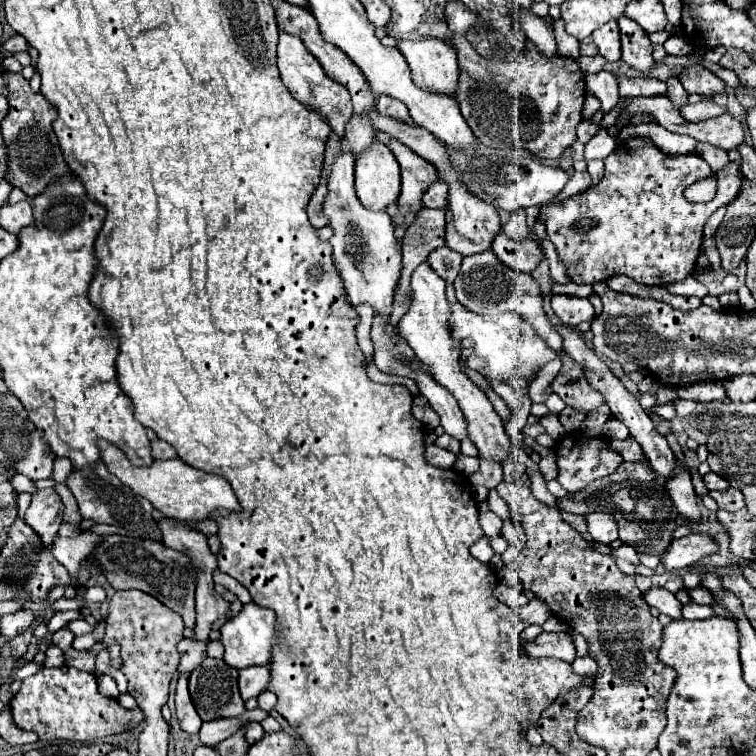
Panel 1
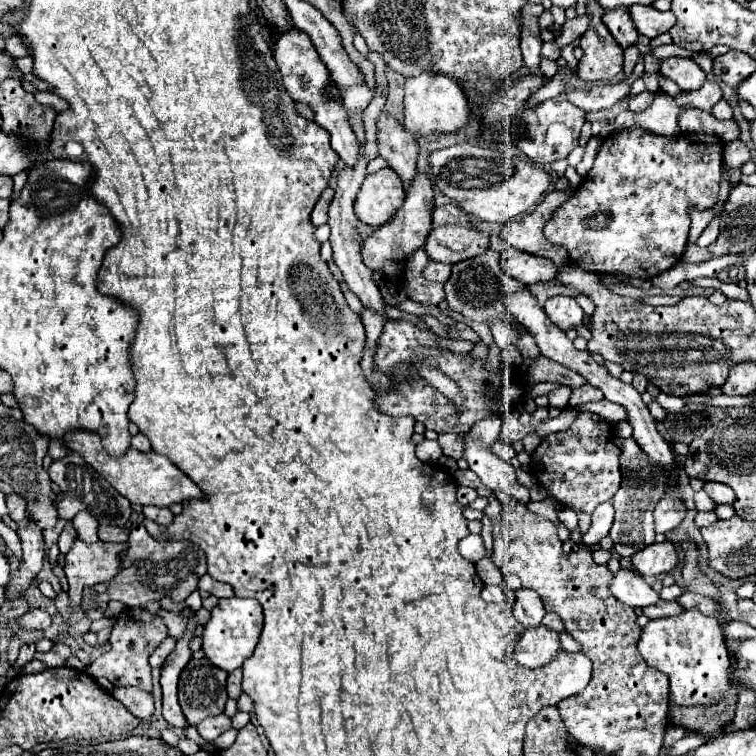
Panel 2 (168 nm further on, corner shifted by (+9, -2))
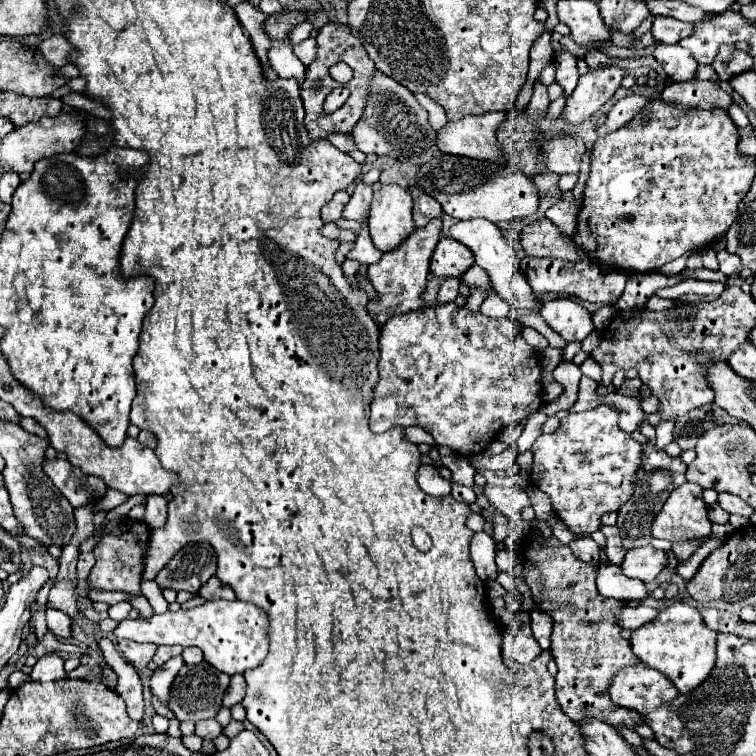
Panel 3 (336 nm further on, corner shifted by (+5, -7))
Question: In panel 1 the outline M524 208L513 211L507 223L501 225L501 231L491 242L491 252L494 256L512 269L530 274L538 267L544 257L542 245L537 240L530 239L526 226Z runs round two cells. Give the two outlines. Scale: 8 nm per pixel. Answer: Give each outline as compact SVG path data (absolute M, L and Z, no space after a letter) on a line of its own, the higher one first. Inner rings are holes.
M518 208L518 210L513 211L507 223L501 225L501 231L506 234L510 239L520 240L528 238L529 229L526 226L526 215L524 214L524 208Z
M502 231L494 236L491 252L504 265L526 274L536 269L544 257L542 245L537 240L530 237L520 240L510 239Z

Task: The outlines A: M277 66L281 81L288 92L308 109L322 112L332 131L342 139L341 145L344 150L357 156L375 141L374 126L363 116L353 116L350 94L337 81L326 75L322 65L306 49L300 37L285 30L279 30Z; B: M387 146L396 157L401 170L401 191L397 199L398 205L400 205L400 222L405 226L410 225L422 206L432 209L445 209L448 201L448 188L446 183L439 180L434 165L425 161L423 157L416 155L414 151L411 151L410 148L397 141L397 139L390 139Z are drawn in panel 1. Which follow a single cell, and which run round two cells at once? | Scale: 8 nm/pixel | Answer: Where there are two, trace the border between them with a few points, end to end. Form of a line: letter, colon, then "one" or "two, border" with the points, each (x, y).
A: two, border (353, 116), (345, 125), (343, 138)
B: two, border (438, 180), (431, 183), (422, 193), (420, 200), (423, 205)

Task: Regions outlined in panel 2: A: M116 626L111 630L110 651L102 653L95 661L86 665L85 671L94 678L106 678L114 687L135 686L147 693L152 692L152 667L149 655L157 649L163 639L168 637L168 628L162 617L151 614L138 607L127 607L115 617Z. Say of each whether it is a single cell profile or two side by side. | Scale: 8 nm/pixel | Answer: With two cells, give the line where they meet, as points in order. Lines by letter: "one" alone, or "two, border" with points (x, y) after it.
A: one

